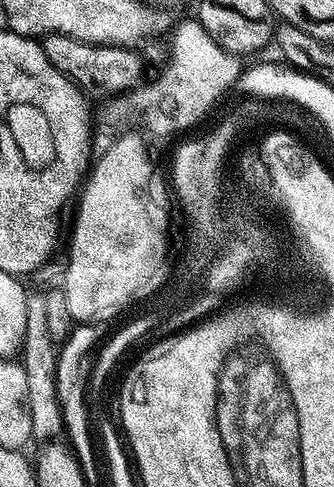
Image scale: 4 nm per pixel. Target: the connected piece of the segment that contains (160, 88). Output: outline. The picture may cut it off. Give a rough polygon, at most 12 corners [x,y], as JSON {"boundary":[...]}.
{"boundary":[[199,19],[172,36],[157,80],[139,85],[150,122],[190,124],[237,82],[241,61]]}

